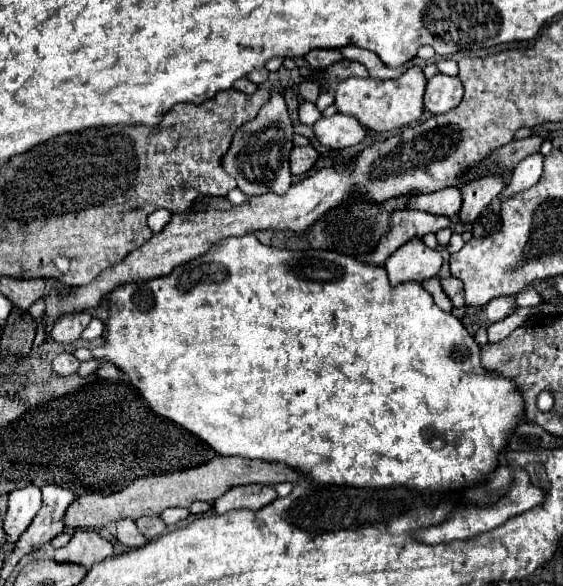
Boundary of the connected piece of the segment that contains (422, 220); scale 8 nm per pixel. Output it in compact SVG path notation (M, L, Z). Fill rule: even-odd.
M395 210L389 218L389 230L387 234L377 242L377 246L371 250L371 254L361 256L361 262L383 266L385 260L405 242L413 238L421 238L429 232L437 232L441 228L449 228L451 220L433 216L433 214L421 214L415 210Z

